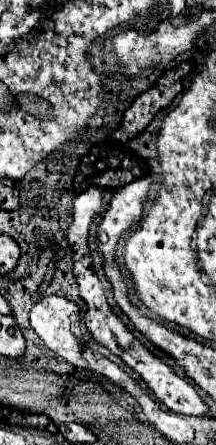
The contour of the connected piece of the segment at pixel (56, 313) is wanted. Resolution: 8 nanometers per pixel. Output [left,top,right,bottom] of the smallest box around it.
[29,296,87,368]

